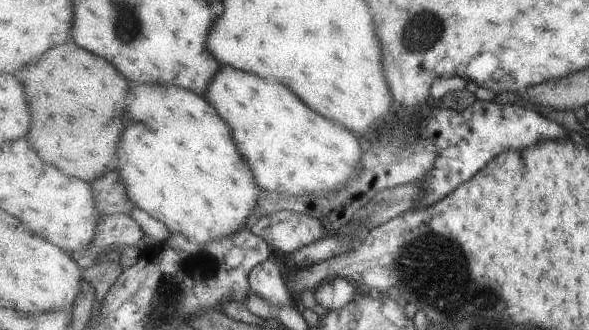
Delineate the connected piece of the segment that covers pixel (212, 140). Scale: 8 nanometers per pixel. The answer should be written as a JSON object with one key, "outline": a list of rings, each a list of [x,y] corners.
{"outline":[[[145,83],[135,85],[133,91],[131,91],[131,97],[141,99],[141,101],[133,101],[133,107],[129,107],[129,111],[127,111],[127,119],[125,119],[127,131],[125,131],[125,137],[123,137],[121,147],[119,147],[119,159],[121,159],[119,161],[119,173],[124,178],[128,194],[136,205],[148,212],[152,217],[164,222],[172,233],[181,232],[198,242],[220,240],[243,228],[250,227],[248,221],[259,203],[257,198],[261,195],[262,187],[258,184],[252,165],[243,155],[242,150],[239,149],[231,124],[221,115],[218,108],[207,97],[201,94],[197,95],[196,91],[189,91],[187,88],[176,85],[159,85],[159,83],[155,83],[155,85],[151,85],[151,83],[149,85],[145,85]]]}

